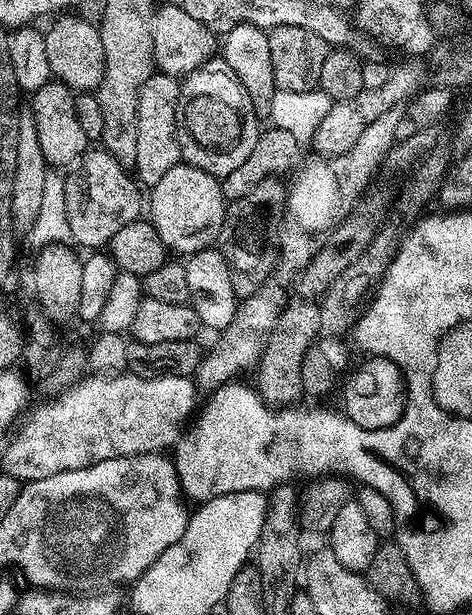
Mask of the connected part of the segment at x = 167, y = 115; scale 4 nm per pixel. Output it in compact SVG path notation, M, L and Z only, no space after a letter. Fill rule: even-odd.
M156 71L150 79L146 79L146 83L142 83L142 91L138 91L138 155L134 162L134 177L141 186L156 185L158 179L165 177L166 171L170 171L170 167L181 164L176 134L180 86L181 82L177 78Z

